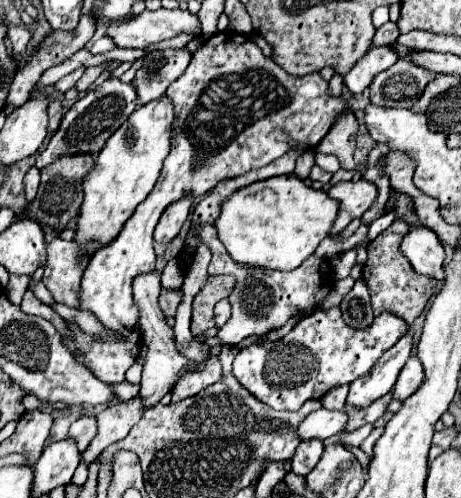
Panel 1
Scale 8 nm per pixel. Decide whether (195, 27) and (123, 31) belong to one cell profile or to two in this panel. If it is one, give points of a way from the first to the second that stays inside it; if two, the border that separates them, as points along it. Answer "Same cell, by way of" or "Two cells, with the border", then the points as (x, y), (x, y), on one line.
Same cell, by way of (159, 30)

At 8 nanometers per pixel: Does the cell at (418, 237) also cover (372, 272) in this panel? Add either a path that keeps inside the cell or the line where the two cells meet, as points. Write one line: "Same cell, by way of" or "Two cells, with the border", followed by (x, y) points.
Two cells, with the border (410, 226), (409, 233), (401, 242), (401, 252), (409, 259), (413, 270), (417, 274), (431, 277), (436, 281)

